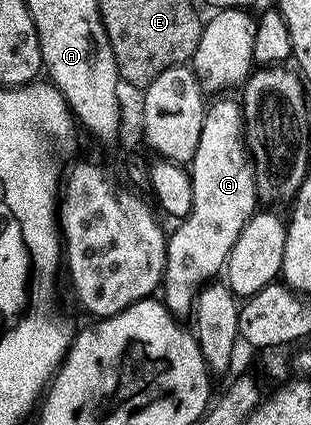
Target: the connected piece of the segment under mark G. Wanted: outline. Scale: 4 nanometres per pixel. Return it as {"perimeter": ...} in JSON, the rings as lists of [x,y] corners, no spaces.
{"perimeter":[[[227,95],[206,106],[201,127],[201,139],[197,143],[197,151],[189,162],[191,186],[193,187],[193,203],[187,216],[178,222],[175,230],[170,230],[167,238],[167,266],[163,272],[161,300],[169,312],[177,319],[190,314],[195,308],[195,296],[200,289],[212,279],[220,276],[226,266],[227,256],[233,251],[233,243],[237,243],[237,235],[245,227],[245,223],[257,211],[255,196],[255,166],[245,148],[243,139],[243,111],[238,100],[230,101]]]}

